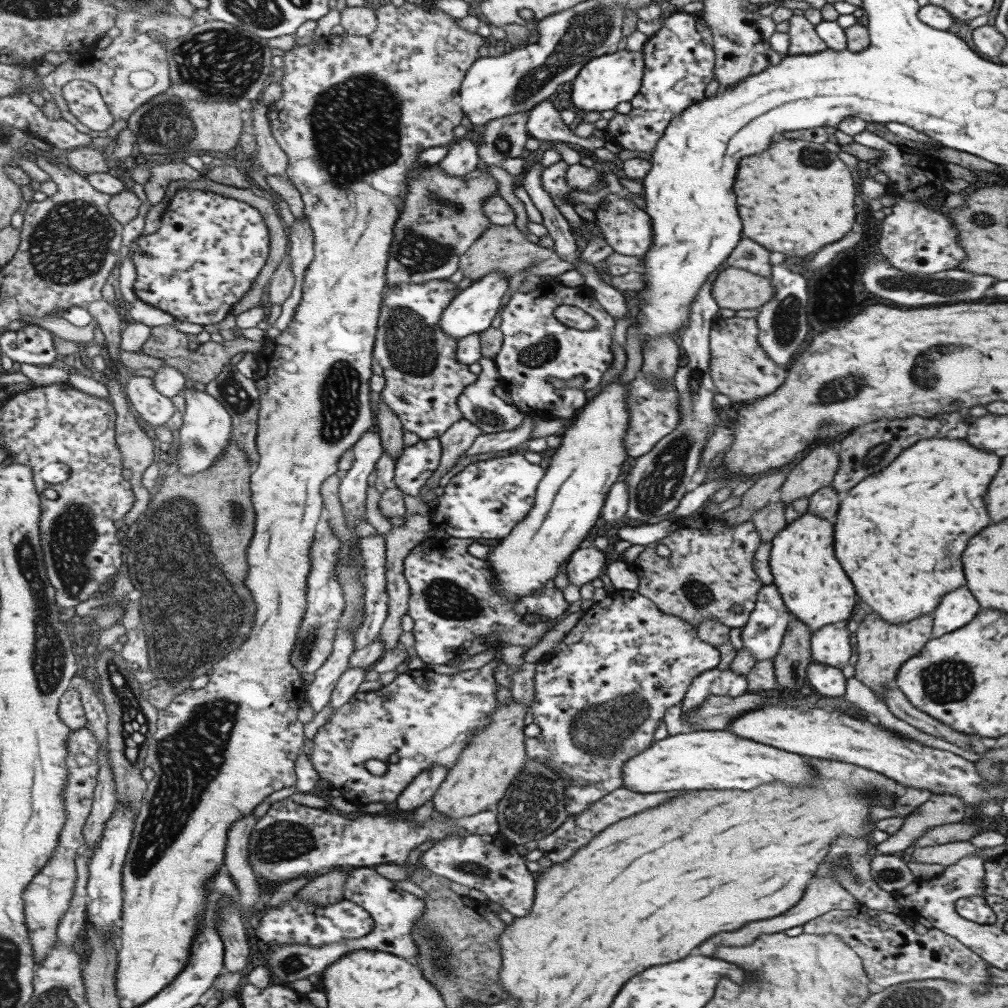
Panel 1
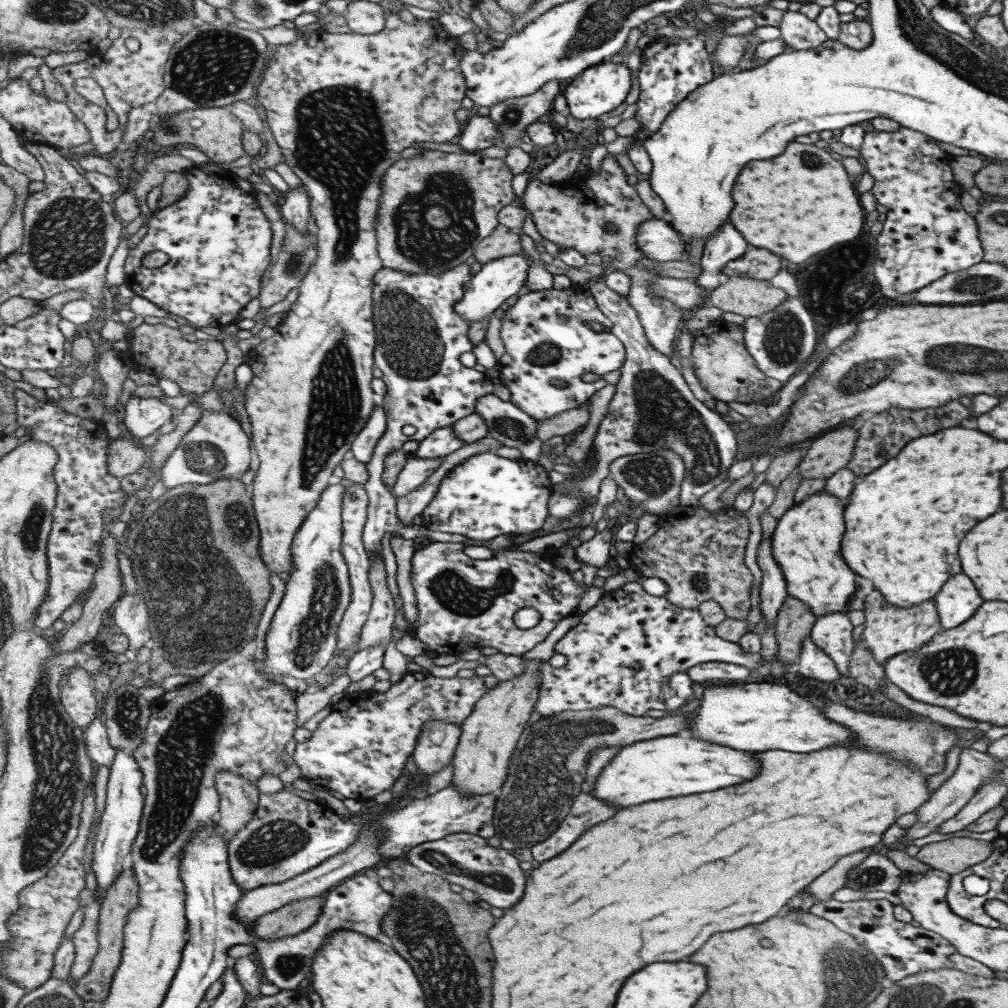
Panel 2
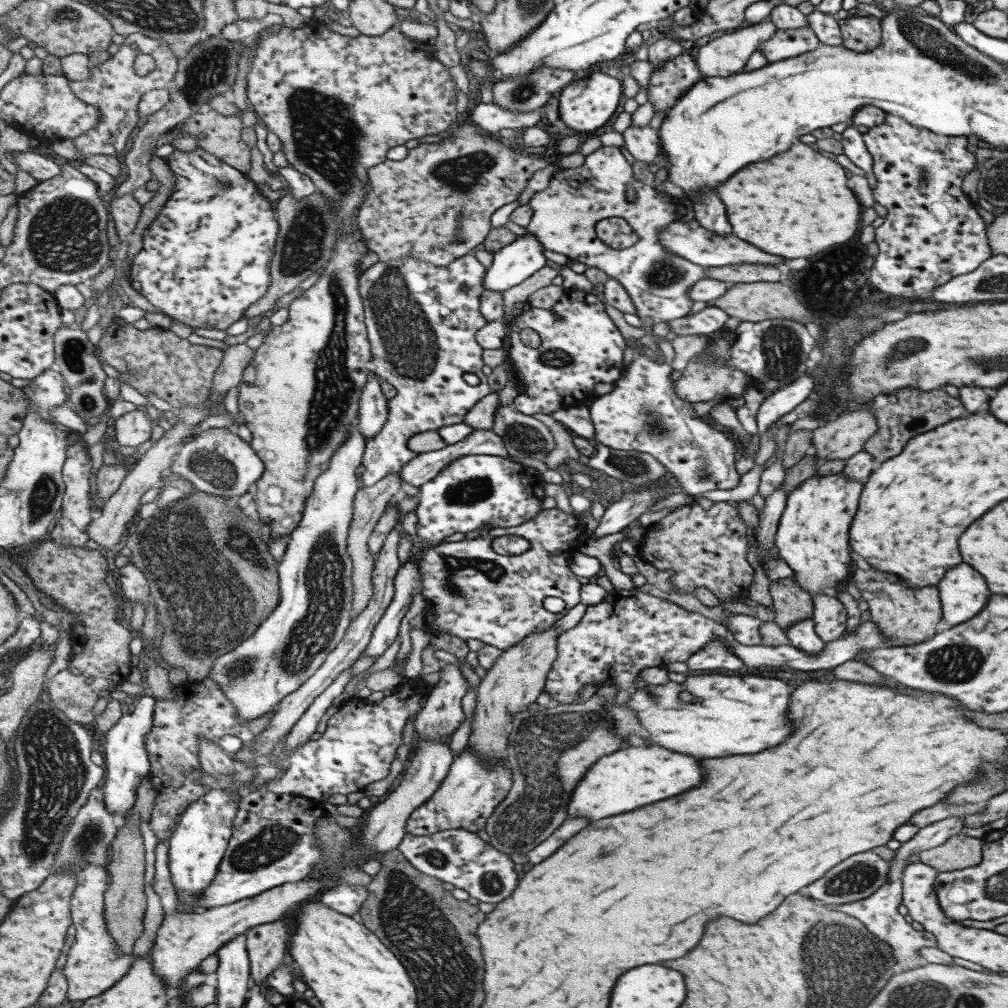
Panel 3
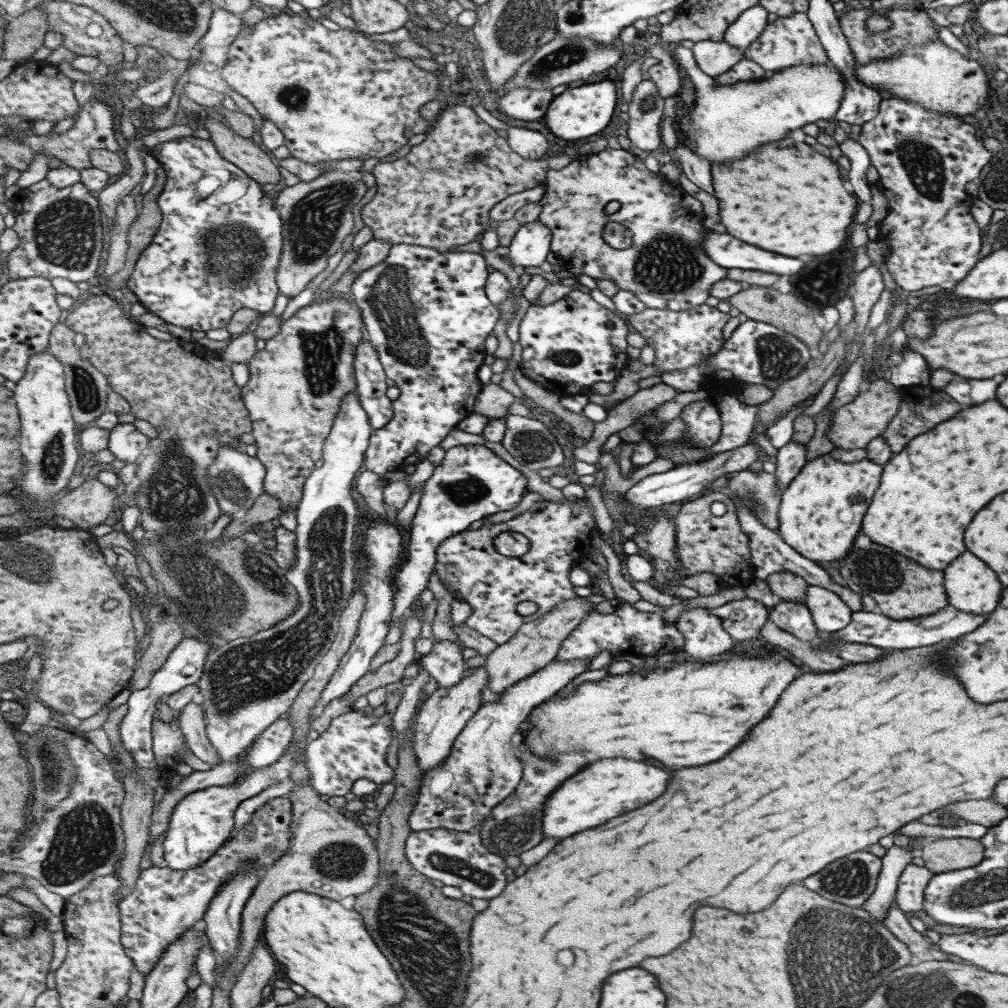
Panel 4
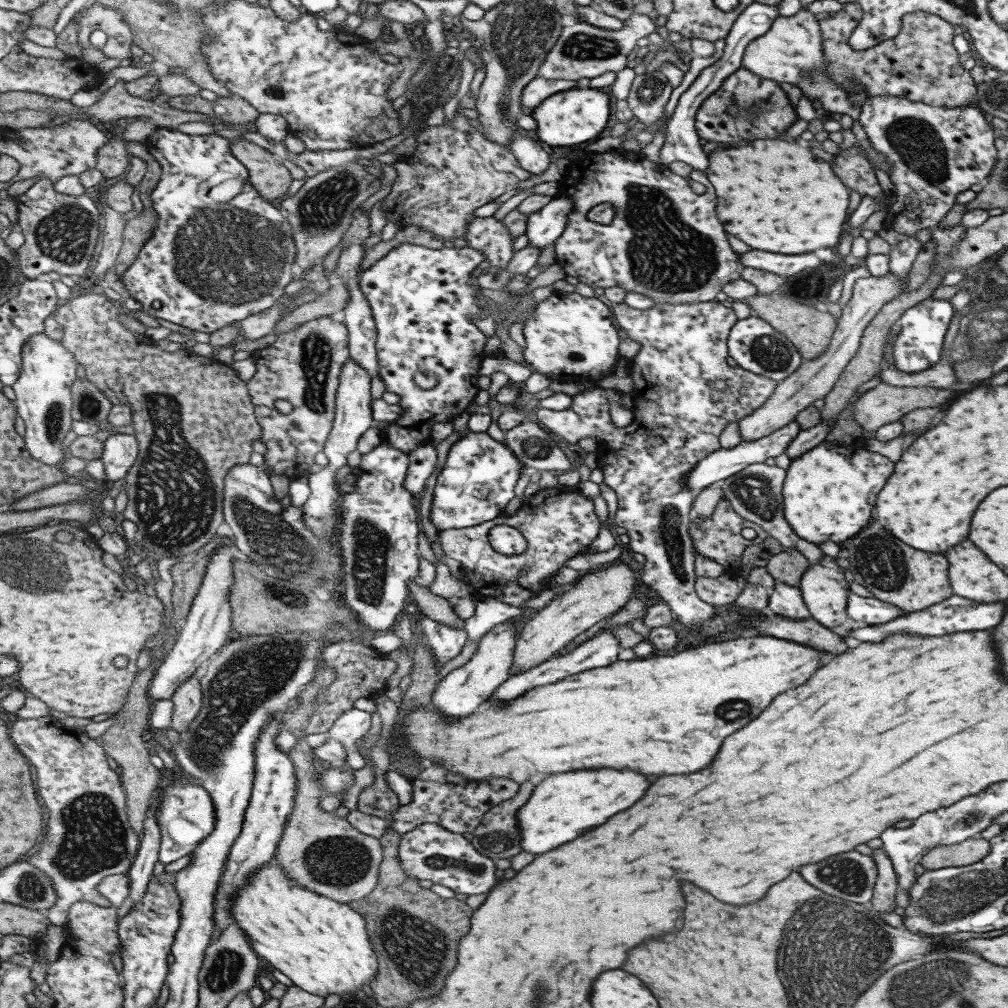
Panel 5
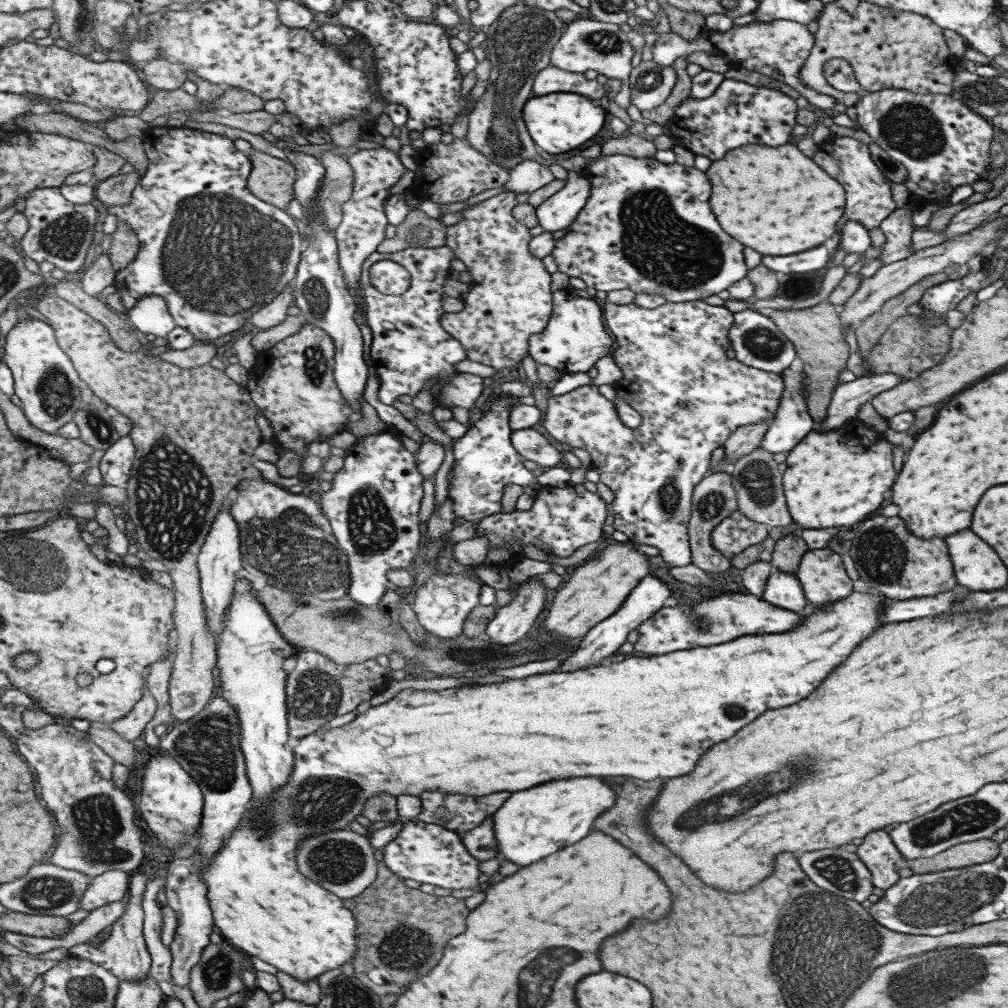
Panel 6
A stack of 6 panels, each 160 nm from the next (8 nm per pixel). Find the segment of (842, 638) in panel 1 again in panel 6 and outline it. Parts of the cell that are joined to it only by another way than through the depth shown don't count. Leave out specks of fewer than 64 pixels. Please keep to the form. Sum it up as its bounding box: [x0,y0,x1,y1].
[795,546,852,613]

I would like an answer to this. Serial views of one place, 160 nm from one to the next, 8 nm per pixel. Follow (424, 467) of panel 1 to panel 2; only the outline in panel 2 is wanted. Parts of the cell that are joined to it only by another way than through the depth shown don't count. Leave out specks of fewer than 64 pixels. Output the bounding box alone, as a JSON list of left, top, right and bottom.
[413,426,464,459]

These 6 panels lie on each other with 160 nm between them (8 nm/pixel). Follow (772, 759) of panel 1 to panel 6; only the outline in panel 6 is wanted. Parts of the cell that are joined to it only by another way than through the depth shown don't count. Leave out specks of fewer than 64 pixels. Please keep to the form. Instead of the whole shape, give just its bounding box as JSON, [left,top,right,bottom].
[492,778,615,866]

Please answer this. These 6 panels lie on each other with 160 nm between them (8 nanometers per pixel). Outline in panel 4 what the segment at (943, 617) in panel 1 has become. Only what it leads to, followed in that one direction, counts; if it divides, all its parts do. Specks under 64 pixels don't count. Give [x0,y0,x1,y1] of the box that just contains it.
[942,552,1001,614]

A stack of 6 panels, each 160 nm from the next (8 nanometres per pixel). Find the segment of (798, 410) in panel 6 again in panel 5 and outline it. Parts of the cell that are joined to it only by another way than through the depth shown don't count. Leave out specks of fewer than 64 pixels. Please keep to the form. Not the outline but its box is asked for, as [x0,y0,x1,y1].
[684,421,800,494]

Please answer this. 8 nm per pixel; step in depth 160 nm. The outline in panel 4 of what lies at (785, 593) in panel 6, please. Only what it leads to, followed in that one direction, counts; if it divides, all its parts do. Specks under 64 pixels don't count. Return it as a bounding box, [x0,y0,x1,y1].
[768,600,818,643]

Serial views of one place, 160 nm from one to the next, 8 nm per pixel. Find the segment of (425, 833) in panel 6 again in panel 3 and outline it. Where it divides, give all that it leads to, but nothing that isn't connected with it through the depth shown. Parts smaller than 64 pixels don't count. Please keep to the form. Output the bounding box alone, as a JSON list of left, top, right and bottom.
[398,829,517,904]

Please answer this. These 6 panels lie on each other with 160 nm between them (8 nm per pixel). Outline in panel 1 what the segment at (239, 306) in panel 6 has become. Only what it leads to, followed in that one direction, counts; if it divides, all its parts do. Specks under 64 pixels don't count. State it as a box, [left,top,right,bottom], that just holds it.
[130,188,269,326]

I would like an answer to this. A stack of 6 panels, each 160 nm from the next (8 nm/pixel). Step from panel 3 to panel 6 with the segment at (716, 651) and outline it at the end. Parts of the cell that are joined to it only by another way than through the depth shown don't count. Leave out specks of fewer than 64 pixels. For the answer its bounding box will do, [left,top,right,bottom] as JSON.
[541,299,783,570]

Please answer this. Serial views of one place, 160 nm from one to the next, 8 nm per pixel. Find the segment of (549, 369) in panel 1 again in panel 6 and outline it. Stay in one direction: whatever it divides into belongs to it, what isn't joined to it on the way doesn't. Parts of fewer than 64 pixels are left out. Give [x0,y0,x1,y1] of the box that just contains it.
[528,287,611,373]

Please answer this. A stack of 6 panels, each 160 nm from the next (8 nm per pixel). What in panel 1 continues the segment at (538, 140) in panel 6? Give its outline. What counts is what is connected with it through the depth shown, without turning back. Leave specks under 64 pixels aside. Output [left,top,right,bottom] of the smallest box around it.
[570,47,643,112]

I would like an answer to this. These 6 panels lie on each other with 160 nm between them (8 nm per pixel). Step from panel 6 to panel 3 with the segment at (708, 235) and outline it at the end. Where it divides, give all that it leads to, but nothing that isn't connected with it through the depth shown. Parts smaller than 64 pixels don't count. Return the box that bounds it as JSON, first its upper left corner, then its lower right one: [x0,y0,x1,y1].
[525,145,706,326]

